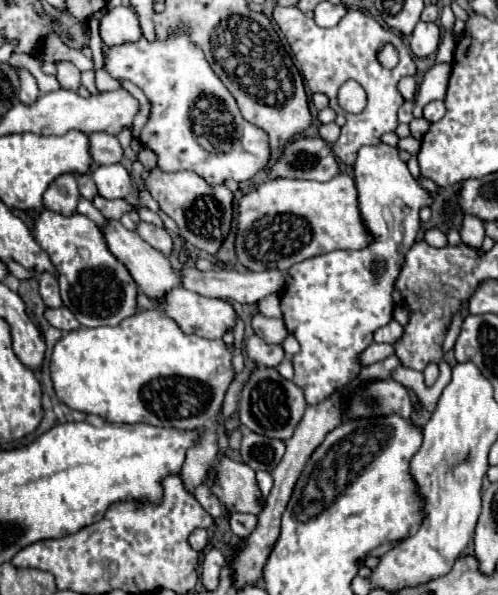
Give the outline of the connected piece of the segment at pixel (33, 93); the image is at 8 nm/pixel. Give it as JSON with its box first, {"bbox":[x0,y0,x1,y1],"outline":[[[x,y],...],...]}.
{"bbox":[19,70,39,104],"outline":[[[19,70],[19,76],[21,76],[21,90],[19,90],[19,100],[23,104],[29,104],[29,102],[35,102],[39,98],[39,88],[37,88],[37,82],[35,78],[27,72],[27,70]]]}

